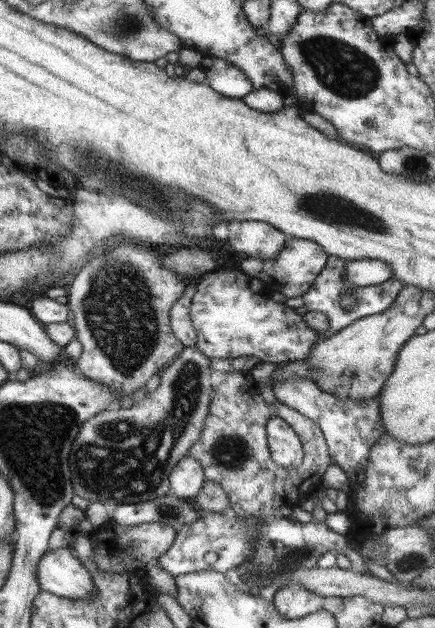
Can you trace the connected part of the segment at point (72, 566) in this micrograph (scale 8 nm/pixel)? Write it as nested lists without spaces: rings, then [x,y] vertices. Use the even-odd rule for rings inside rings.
[[[68,549],[48,550],[38,566],[42,591],[69,600],[89,602],[99,592],[90,571]]]

